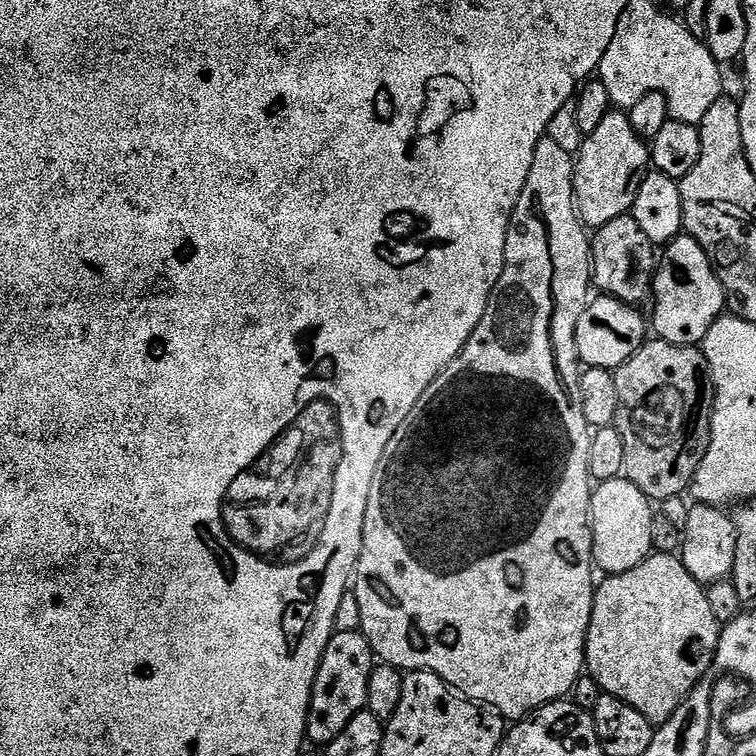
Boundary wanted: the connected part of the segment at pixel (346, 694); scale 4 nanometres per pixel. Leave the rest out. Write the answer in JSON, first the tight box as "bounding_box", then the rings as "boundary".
{"bounding_box":[308,632,374,746],"boundary":[[[336,632],[330,638],[326,650],[320,659],[318,674],[314,678],[312,697],[310,698],[310,710],[308,711],[308,735],[319,746],[327,746],[350,726],[353,718],[365,711],[368,699],[366,698],[366,686],[370,686],[370,674],[374,667],[374,653],[368,645],[364,633]]]}

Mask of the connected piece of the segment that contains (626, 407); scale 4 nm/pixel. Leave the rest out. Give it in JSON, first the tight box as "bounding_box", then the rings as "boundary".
{"bounding_box":[614,338,710,502],"boundary":[[[659,338],[649,339],[640,345],[639,350],[626,361],[622,367],[615,369],[614,372],[614,390],[618,394],[618,406],[616,407],[616,419],[614,427],[618,434],[622,434],[622,451],[626,454],[624,459],[623,479],[634,482],[642,494],[646,494],[649,500],[659,502],[659,500],[675,501],[680,495],[689,491],[694,474],[702,462],[702,458],[708,449],[708,417],[710,415],[709,405],[706,403],[706,369],[704,366],[704,353],[699,347],[683,348],[677,344],[671,344]]]}

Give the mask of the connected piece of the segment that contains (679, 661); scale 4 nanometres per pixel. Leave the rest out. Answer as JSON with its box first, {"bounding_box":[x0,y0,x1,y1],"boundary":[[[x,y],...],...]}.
{"bounding_box":[584,554,721,726],"boundary":[[[653,554],[634,570],[599,581],[592,598],[592,617],[584,647],[587,675],[598,682],[601,693],[634,706],[653,726],[665,724],[710,670],[718,650],[721,625],[714,618],[705,585],[698,583],[676,554]]]}

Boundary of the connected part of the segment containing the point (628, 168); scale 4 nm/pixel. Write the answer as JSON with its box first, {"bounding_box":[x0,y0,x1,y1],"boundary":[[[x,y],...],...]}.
{"bounding_box":[572,110,649,229],"boundary":[[[609,110],[606,118],[598,122],[598,130],[583,137],[574,160],[572,189],[576,195],[576,215],[585,229],[601,228],[606,222],[614,222],[614,218],[631,213],[639,179],[649,164],[649,145],[634,134],[627,111]]]}

